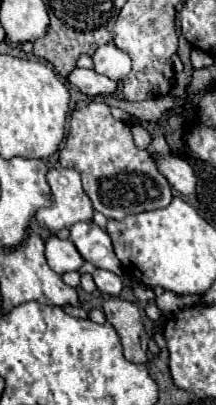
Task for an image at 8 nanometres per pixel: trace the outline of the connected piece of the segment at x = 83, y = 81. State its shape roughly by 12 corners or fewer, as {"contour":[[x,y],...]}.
{"contour":[[75,68],[67,80],[87,96],[111,94],[117,84],[95,70]]}

